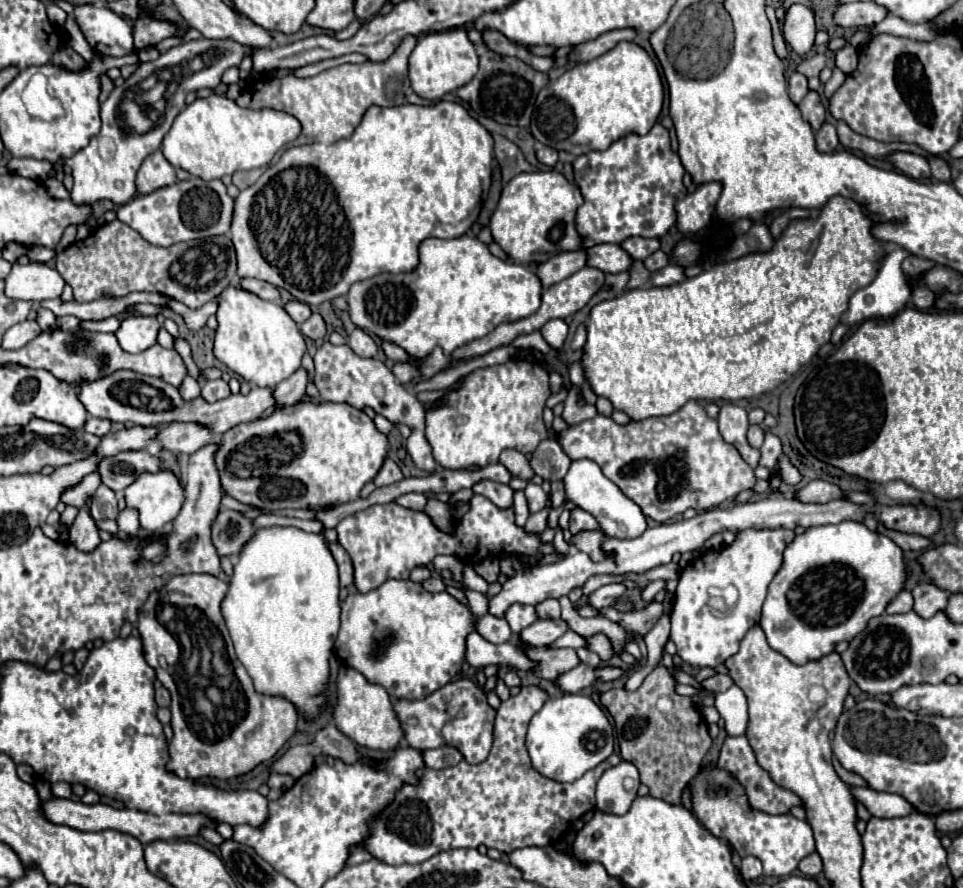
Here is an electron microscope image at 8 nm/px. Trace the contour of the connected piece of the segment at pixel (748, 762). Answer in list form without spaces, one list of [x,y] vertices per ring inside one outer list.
[[[727,736],[725,742],[723,742],[723,748],[721,748],[717,766],[721,770],[729,772],[735,780],[739,780],[739,784],[745,790],[747,802],[749,802],[749,806],[753,810],[759,810],[759,812],[765,812],[765,814],[791,814],[791,810],[795,806],[803,806],[803,800],[795,792],[791,792],[791,790],[775,784],[773,778],[769,776],[769,772],[759,766],[759,762],[757,762],[757,758],[753,754],[753,748],[751,748],[747,736],[737,736],[737,738]]]

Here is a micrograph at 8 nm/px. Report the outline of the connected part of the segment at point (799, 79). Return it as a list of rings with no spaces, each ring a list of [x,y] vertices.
[[[793,72],[789,78],[789,96],[795,104],[799,104],[805,96],[807,96],[809,88],[807,88],[807,78],[799,72]]]

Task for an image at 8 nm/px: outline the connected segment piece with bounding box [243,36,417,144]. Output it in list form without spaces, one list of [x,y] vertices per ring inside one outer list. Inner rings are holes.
[[[405,36],[385,62],[365,60],[363,64],[341,64],[311,78],[295,78],[293,74],[287,74],[283,78],[257,82],[243,94],[243,104],[253,110],[271,108],[295,116],[301,122],[301,134],[293,140],[293,144],[333,144],[353,134],[369,106],[399,106],[405,102],[405,90],[409,86],[407,58],[415,44],[415,36]]]

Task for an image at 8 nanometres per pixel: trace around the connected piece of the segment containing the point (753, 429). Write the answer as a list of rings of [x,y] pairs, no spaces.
[[[751,424],[751,426],[749,426],[747,440],[749,440],[749,444],[751,444],[751,446],[761,448],[761,444],[763,444],[763,436],[765,436],[765,430],[763,430],[763,426],[761,426],[761,424]]]

